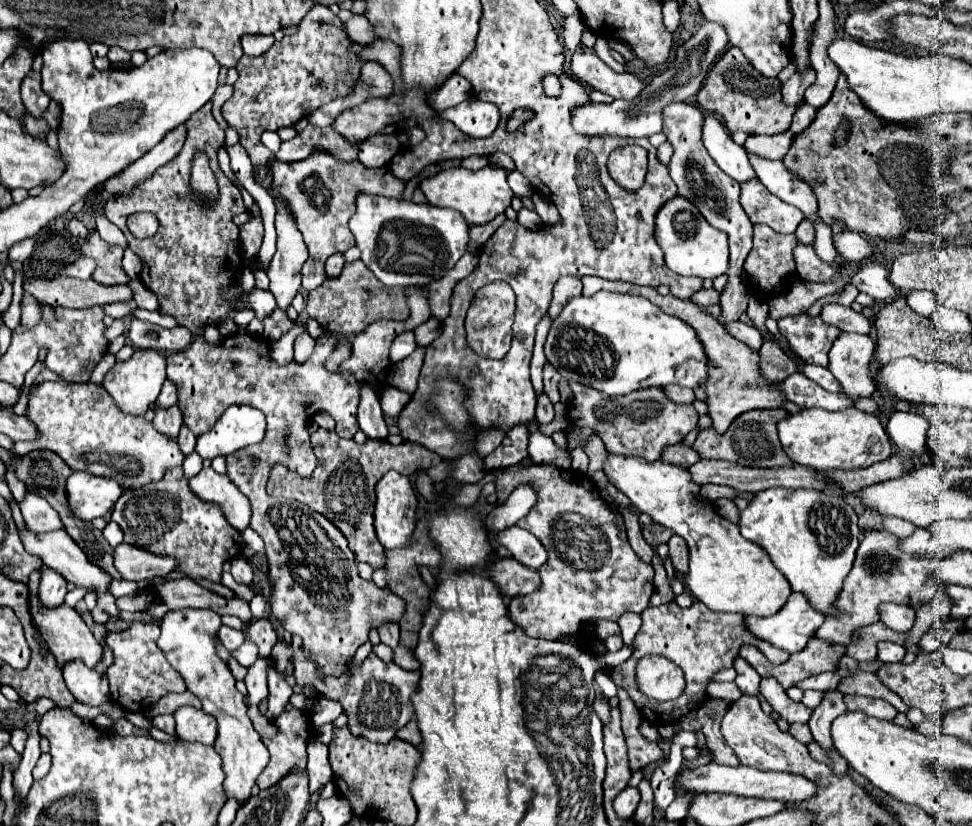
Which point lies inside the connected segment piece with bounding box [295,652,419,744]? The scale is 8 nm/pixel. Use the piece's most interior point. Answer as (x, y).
(377, 699)

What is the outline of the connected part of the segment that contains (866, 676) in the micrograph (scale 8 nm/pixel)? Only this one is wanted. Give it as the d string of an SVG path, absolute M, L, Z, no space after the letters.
M855 672L853 676L843 678L839 682L837 690L843 692L843 694L865 694L865 696L871 696L871 698L885 700L885 702L893 704L903 714L907 714L907 710L909 710L909 706L895 692L891 692L887 686L883 686L879 682L879 678L871 672Z

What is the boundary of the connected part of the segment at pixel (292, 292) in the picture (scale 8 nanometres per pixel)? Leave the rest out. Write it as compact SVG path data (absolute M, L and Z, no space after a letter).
M279 202L277 204L277 252L269 266L269 280L271 280L271 294L277 300L277 306L285 312L301 286L301 266L307 260L307 248L301 238L301 232L295 226L291 212Z

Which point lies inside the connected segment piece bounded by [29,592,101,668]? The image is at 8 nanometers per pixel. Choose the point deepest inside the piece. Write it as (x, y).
(67, 636)

